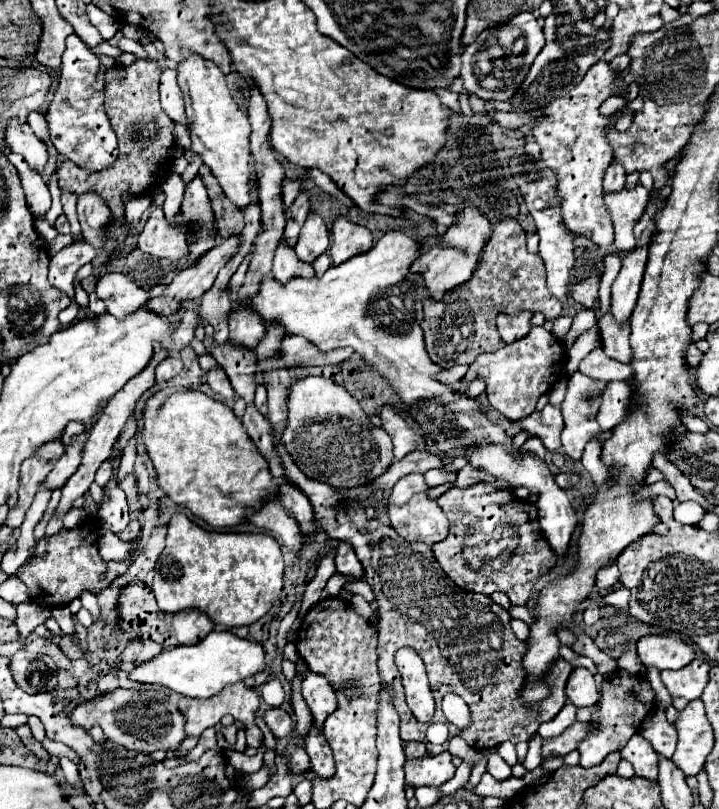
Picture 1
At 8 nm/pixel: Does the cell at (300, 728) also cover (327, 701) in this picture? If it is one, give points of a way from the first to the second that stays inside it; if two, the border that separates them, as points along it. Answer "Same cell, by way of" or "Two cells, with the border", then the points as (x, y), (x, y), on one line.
Two cells, with the border (301, 675), (301, 696), (303, 697), (303, 700), (305, 700), (305, 702), (307, 703), (307, 706), (310, 708), (311, 714), (313, 715), (313, 726)

